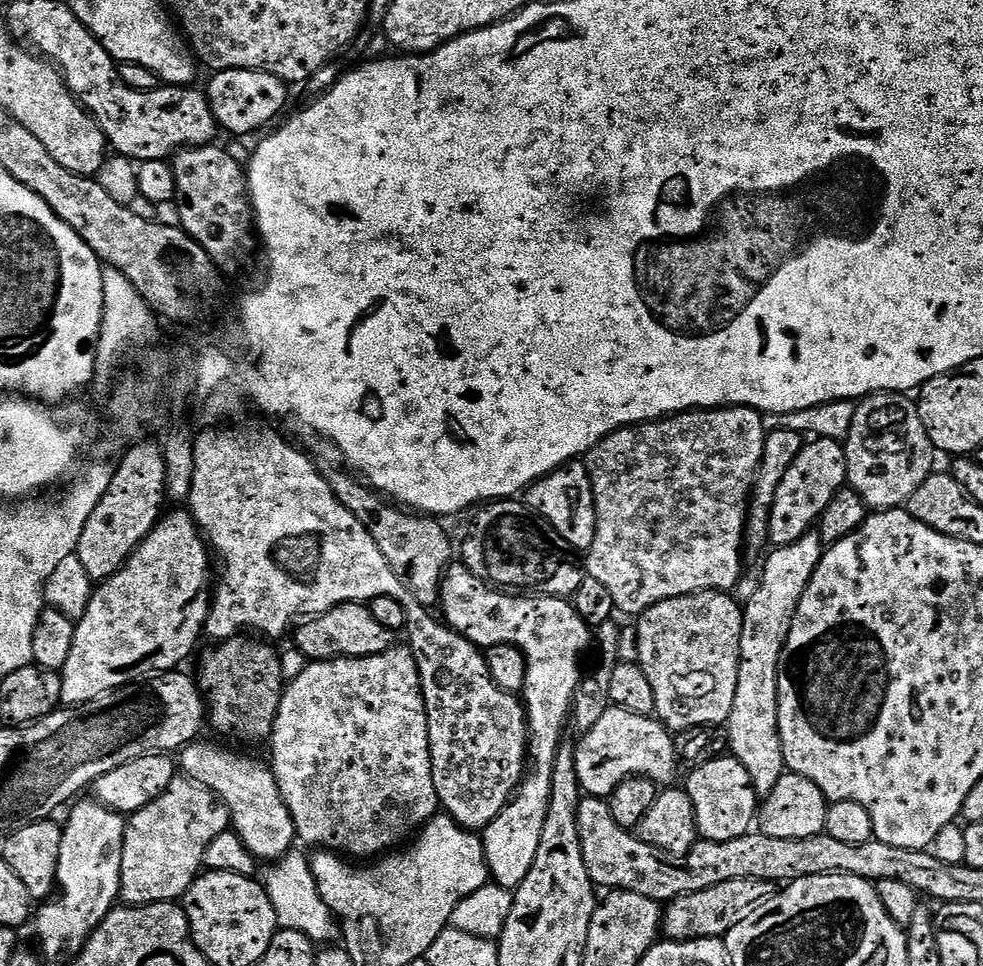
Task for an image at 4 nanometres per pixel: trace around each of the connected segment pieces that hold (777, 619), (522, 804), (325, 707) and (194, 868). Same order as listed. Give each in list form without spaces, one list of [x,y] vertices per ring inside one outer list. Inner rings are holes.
[[[816,530],[805,533],[798,542],[790,542],[790,546],[773,547],[764,560],[756,593],[749,598],[748,604],[743,605],[738,690],[734,694],[734,710],[726,725],[726,735],[731,755],[746,766],[746,774],[750,774],[760,798],[768,796],[778,778],[786,774],[778,730],[778,662],[790,634],[792,619],[796,617],[798,602],[802,602],[810,578],[814,578],[814,570],[824,557],[825,547]]]
[[[462,562],[449,564],[440,584],[439,611],[444,611],[443,619],[448,627],[465,636],[470,643],[481,650],[487,650],[499,644],[509,644],[524,655],[528,663],[528,673],[522,693],[524,714],[528,717],[528,759],[524,779],[516,787],[515,793],[504,809],[482,829],[484,857],[488,863],[488,874],[491,883],[499,888],[515,890],[530,874],[530,866],[534,866],[534,858],[538,854],[538,842],[542,842],[542,825],[546,822],[546,810],[550,804],[552,789],[552,767],[554,758],[564,737],[564,723],[570,720],[572,699],[576,687],[582,679],[580,672],[580,651],[588,640],[590,629],[576,612],[575,606],[567,599],[558,596],[533,596],[531,594],[509,594],[497,590],[491,584],[485,584]]]
[[[393,646],[387,648],[382,654],[374,654],[366,658],[343,656],[340,660],[313,660],[308,662],[305,669],[296,678],[287,681],[284,697],[278,706],[274,730],[270,737],[271,744],[272,760],[270,759],[270,767],[274,778],[277,780],[282,800],[286,804],[290,818],[293,819],[295,835],[300,844],[301,842],[313,844],[311,846],[313,849],[331,850],[348,858],[356,858],[352,856],[376,858],[397,846],[403,845],[413,833],[423,828],[433,816],[437,815],[440,808],[440,800],[434,790],[432,759],[428,749],[428,712],[424,709],[424,692],[420,689],[420,671],[411,648],[407,646],[401,646],[401,648]]]
[[[177,778],[154,802],[142,806],[142,810],[131,813],[124,826],[122,846],[122,874],[120,875],[120,900],[128,906],[142,904],[167,904],[179,901],[188,893],[189,886],[201,875],[204,868],[206,846],[218,838],[218,834],[229,831],[227,806],[206,786],[198,781]]]

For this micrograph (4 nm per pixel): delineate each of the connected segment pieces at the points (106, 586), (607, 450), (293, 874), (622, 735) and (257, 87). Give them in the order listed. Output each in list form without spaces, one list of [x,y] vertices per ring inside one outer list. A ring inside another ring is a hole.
[[[172,510],[152,527],[152,533],[135,548],[118,574],[95,585],[84,616],[75,621],[74,646],[70,646],[70,658],[66,658],[66,666],[60,672],[60,698],[65,705],[88,704],[118,688],[143,681],[143,676],[170,672],[183,665],[180,663],[195,650],[208,622],[210,585],[214,580],[208,556],[210,560],[206,541],[191,512]]]
[[[698,408],[690,412],[677,412],[675,416],[665,416],[663,420],[649,420],[646,424],[634,424],[631,428],[620,428],[605,440],[600,440],[588,451],[586,463],[590,482],[594,490],[596,503],[596,533],[594,546],[586,553],[587,575],[594,577],[606,590],[610,590],[610,598],[614,598],[616,612],[639,618],[650,606],[658,606],[658,602],[666,602],[670,598],[682,598],[699,592],[727,592],[740,580],[740,571],[744,564],[740,561],[740,547],[746,544],[745,532],[748,521],[750,497],[756,482],[756,474],[760,471],[760,462],[764,457],[764,441],[766,439],[766,420],[753,408]]]
[[[291,850],[269,868],[272,869],[269,870],[268,877],[263,877],[262,883],[268,892],[270,906],[274,906],[277,925],[283,930],[298,930],[298,934],[306,934],[306,938],[310,938],[312,943],[317,946],[335,945],[342,936],[340,925],[336,917],[332,915],[332,911],[326,906],[326,902],[322,902],[322,894],[318,894],[318,886],[312,873],[309,857],[307,855],[303,856],[297,850]]]
[[[610,706],[594,728],[583,733],[576,744],[576,774],[581,789],[589,797],[607,798],[623,780],[645,776],[658,786],[673,783],[678,757],[674,736],[652,716],[630,714],[630,710]]]
[[[226,70],[217,72],[206,87],[210,110],[217,125],[232,136],[248,136],[259,128],[267,129],[272,119],[288,104],[289,85],[274,78],[274,74],[254,70]]]

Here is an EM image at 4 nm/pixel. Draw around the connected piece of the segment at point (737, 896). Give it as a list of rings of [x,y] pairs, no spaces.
[[[731,880],[718,882],[706,890],[680,896],[671,901],[662,912],[662,932],[668,940],[710,940],[727,936],[729,930],[746,914],[754,911],[773,895],[774,884],[771,880]]]

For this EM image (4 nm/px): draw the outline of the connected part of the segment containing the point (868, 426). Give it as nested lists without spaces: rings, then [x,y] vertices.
[[[874,392],[863,397],[856,404],[856,413],[850,422],[850,430],[843,445],[848,467],[848,484],[870,510],[904,508],[910,494],[914,494],[914,490],[918,490],[918,486],[922,486],[922,482],[926,482],[926,478],[937,467],[938,453],[930,442],[930,434],[926,434],[926,426],[922,426],[917,401],[899,392]]]

